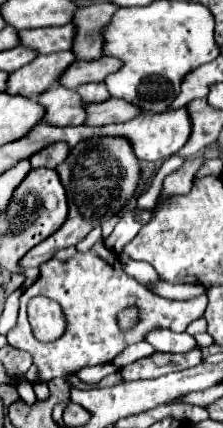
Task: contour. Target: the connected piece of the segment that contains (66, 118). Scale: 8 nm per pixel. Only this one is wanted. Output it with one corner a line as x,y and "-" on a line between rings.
63,85
53,87
51,91
47,91
47,95
41,95
39,103
43,103
43,107
47,107
45,121
53,123
57,127
83,125
87,119
85,105
83,105
79,93
63,87

